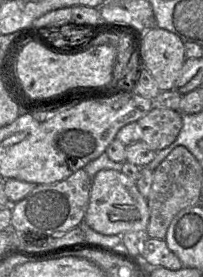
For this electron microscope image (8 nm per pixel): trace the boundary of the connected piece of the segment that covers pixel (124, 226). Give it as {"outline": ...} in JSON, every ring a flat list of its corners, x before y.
{"outline":[[100,170,92,178,88,207,84,222,103,235,122,235,125,232,145,233,149,221,146,198,139,192,136,182,121,171]]}

